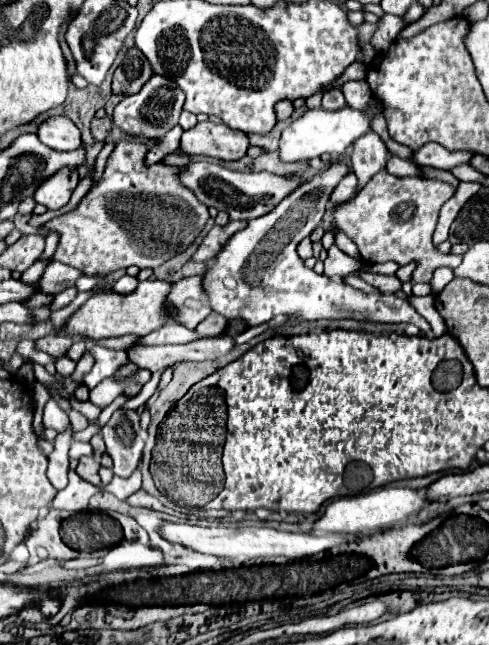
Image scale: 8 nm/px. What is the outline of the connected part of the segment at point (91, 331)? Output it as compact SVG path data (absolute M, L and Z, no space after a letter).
M144 280L144 282L138 282L136 290L126 296L122 296L114 290L96 294L68 320L66 330L72 336L80 334L80 336L88 336L94 340L116 338L116 336L124 336L124 334L146 336L172 322L176 308L168 302L170 288L172 288L172 282L168 282L168 280Z

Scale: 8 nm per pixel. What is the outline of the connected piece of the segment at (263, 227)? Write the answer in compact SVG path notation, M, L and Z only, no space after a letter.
M334 162L320 174L312 176L300 188L286 196L268 216L250 220L248 226L232 236L216 256L212 268L204 274L204 288L210 296L214 312L232 318L244 318L248 326L270 322L278 314L288 314L304 320L318 318L356 318L372 322L412 322L424 334L432 328L430 324L404 300L394 294L364 294L342 280L318 276L308 270L296 252L296 246L312 234L322 222L324 212L330 206L332 188L340 182L350 168L344 162Z

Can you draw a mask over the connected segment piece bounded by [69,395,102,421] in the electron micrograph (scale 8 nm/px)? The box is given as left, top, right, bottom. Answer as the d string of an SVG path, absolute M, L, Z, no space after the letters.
M74 395L70 397L69 402L74 410L82 413L89 421L96 420L102 411L102 409L92 404L89 400L85 402L78 401Z

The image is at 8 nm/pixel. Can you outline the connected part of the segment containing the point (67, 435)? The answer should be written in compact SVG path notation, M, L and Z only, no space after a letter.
M72 429L64 431L64 434L60 434L56 440L54 440L54 452L48 456L50 460L50 466L48 466L48 480L52 482L52 486L56 490L64 488L68 478L68 448L70 448L70 442L72 442Z

